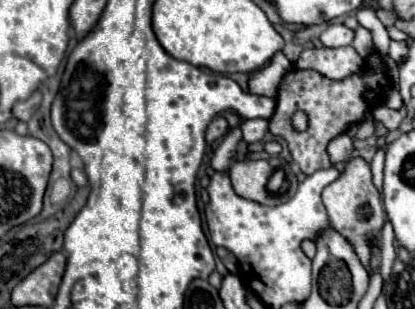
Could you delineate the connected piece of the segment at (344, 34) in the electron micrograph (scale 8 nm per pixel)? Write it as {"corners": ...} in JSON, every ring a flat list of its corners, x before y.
{"corners":[[333,23,321,33,319,39,321,39,323,47,345,47,345,45,351,45,353,31,341,23]]}

